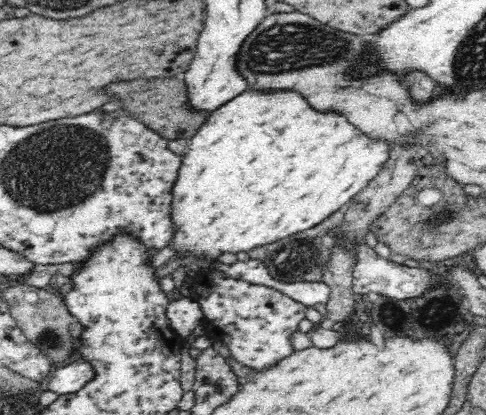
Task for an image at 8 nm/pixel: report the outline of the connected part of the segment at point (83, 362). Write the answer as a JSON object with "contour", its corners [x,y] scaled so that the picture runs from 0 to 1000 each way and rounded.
{"contour":[[[165,860],[138,882],[113,887],[107,906],[95,916],[93,930],[119,952],[144,949],[160,945],[193,911],[198,911],[198,882],[177,860]]]}

